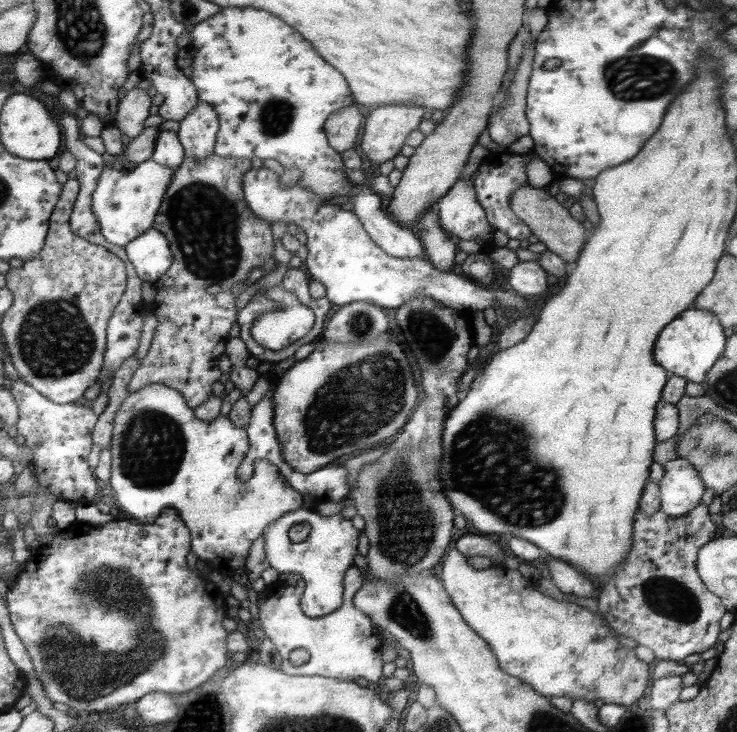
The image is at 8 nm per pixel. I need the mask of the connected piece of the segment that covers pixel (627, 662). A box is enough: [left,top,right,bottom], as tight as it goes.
[441,549,650,708]

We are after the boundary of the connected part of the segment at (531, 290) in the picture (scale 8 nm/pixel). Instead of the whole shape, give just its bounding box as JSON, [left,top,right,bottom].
[508,261,549,296]

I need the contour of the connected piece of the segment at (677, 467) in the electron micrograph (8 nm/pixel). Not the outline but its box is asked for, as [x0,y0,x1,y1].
[659,458,706,517]

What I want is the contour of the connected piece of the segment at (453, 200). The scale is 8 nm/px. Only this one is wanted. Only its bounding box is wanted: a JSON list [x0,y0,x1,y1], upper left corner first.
[436,170,495,244]

